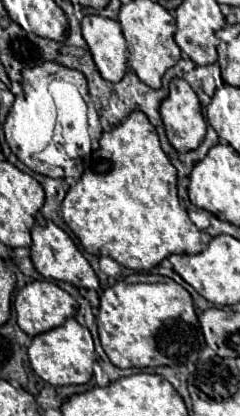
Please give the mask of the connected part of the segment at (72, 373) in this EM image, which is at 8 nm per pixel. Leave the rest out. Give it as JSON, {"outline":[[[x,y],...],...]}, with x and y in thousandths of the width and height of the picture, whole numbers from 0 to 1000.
{"outline":[[[313,764],[271,769],[271,779],[154,803],[121,832],[121,870],[154,904],[221,928],[279,928],[279,923],[363,923],[388,904],[396,875],[396,837],[379,798],[338,784]]]}

